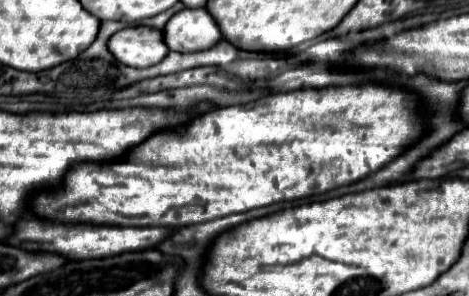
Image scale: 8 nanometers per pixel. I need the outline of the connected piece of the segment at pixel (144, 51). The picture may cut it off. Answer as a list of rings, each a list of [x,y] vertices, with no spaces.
[[[131,25],[109,39],[109,51],[129,67],[157,65],[169,53],[163,31],[147,25]]]

